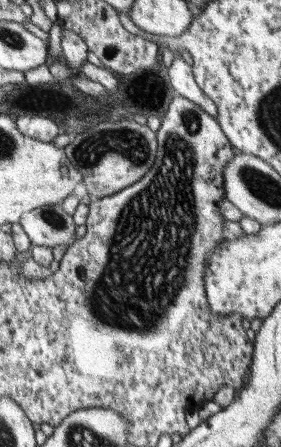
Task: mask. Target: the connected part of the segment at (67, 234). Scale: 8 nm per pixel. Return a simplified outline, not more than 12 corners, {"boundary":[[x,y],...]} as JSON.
{"boundary":[[60,205],[25,212],[19,223],[33,245],[66,246],[77,239]]}

